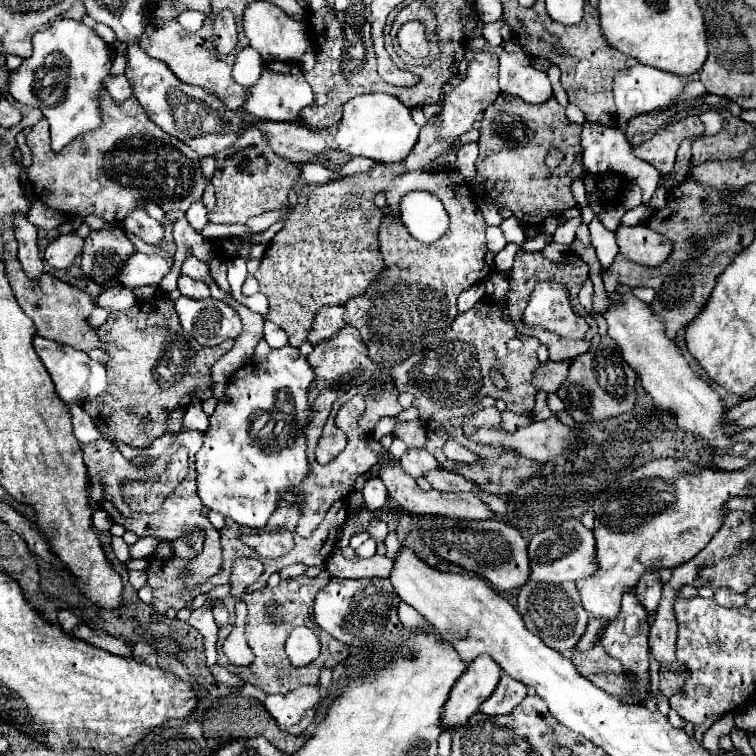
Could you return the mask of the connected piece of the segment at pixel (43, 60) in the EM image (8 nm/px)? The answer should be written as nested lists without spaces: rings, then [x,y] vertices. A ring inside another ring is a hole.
[[[60,20],[32,36],[34,54],[26,58],[8,80],[10,96],[26,106],[42,110],[50,122],[52,150],[60,152],[76,136],[96,130],[102,124],[98,98],[104,90],[102,78],[110,74],[112,48],[102,46],[102,38],[76,20]]]

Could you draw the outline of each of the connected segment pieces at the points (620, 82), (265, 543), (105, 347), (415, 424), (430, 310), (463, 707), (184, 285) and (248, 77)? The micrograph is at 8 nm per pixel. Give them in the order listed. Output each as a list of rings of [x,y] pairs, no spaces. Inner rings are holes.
[[[636,64],[636,66],[616,72],[614,76],[614,98],[616,98],[616,112],[618,112],[616,122],[626,124],[634,116],[660,110],[664,104],[668,104],[676,94],[684,90],[684,84],[686,84],[684,78],[656,70],[652,66],[644,66],[644,64]]]
[[[272,532],[272,534],[252,534],[242,536],[244,544],[254,548],[262,558],[280,558],[292,550],[292,534],[290,532]]]
[[[152,298],[134,304],[124,312],[110,312],[108,320],[96,330],[102,340],[100,350],[108,354],[108,362],[104,364],[108,372],[108,388],[100,400],[84,404],[84,412],[92,418],[104,440],[148,447],[164,434],[164,408],[174,410],[178,406],[190,406],[212,386],[212,364],[229,352],[235,341],[226,340],[215,347],[201,346],[186,336],[176,320],[178,314],[170,300],[160,300],[160,304],[156,304],[156,298]],[[142,418],[148,420],[146,428],[140,428]]]
[[[410,420],[410,422],[402,422],[394,432],[394,438],[404,440],[408,446],[412,448],[424,448],[426,446],[426,426],[422,420]]]
[[[449,169],[430,173],[423,170],[410,171],[396,177],[385,192],[388,212],[380,224],[380,252],[384,256],[386,270],[368,286],[362,296],[354,296],[348,300],[348,304],[344,304],[346,324],[360,332],[370,358],[380,366],[374,374],[376,384],[366,380],[362,386],[358,386],[358,392],[366,398],[366,412],[358,420],[364,432],[372,432],[380,418],[396,416],[402,412],[398,390],[388,370],[400,364],[400,360],[406,360],[408,356],[422,352],[440,340],[458,314],[456,300],[460,292],[468,290],[472,284],[488,278],[494,272],[494,254],[486,248],[484,236],[486,222],[461,177],[459,171]],[[411,191],[428,191],[444,204],[450,226],[438,242],[420,244],[404,228],[399,202]]]
[[[478,656],[476,660],[472,660],[450,692],[450,698],[444,706],[442,722],[450,728],[458,728],[460,724],[464,724],[494,692],[500,676],[500,668],[490,656]]]
[[[180,276],[180,278],[178,278],[178,290],[182,292],[182,296],[194,298],[194,300],[210,298],[210,288],[208,288],[208,284],[202,282],[202,280],[188,278],[188,276]]]
[[[246,46],[242,48],[238,54],[236,54],[236,60],[234,60],[234,68],[232,68],[232,78],[244,86],[244,88],[250,88],[252,84],[256,84],[256,80],[260,78],[260,72],[262,72],[262,60],[260,60],[260,54]]]

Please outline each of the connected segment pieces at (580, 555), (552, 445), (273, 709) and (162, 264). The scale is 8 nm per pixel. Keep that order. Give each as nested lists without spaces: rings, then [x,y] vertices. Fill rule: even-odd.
[[[568,518],[560,526],[538,532],[528,544],[528,554],[530,554],[530,568],[532,568],[530,578],[536,582],[560,584],[566,580],[582,580],[596,574],[594,532],[588,530],[578,518]]]
[[[550,416],[542,422],[532,422],[516,432],[506,432],[502,428],[478,428],[470,436],[470,440],[476,444],[512,450],[536,462],[556,458],[560,452],[564,452],[564,448],[568,448],[570,438],[570,428],[558,422],[556,416]]]
[[[300,686],[284,696],[266,696],[264,708],[276,720],[280,730],[300,736],[312,724],[318,700],[318,686]]]
[[[134,252],[128,258],[128,262],[124,262],[124,268],[116,272],[116,282],[124,288],[160,284],[160,280],[170,272],[170,268],[172,264],[160,256],[146,256],[146,254]]]

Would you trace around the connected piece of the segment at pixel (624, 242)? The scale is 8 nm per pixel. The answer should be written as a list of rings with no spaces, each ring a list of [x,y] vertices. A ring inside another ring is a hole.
[[[644,224],[632,228],[620,226],[616,230],[616,240],[620,254],[646,268],[658,268],[672,252],[672,242]]]

